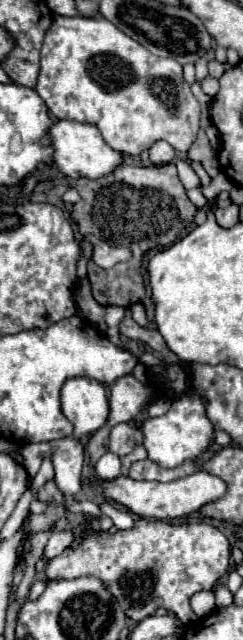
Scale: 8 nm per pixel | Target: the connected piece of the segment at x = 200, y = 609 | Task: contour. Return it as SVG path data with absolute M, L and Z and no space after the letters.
M196 592L192 596L192 610L198 618L204 618L208 616L210 612L216 610L216 604L214 604L214 592Z

